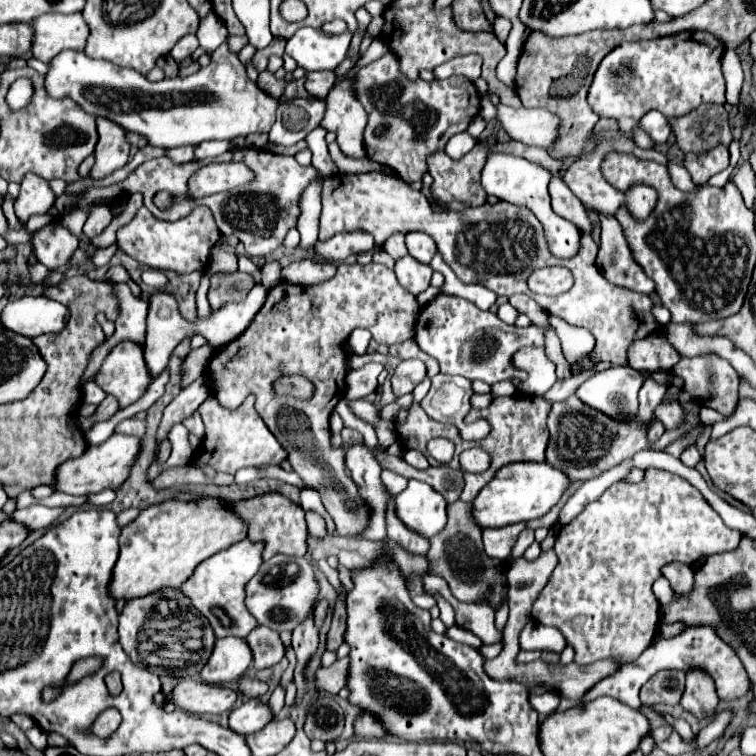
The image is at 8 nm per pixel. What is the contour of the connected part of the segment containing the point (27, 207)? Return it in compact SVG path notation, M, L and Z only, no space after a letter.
M26 173L26 177L20 183L20 195L14 203L14 209L18 219L26 223L30 215L46 213L54 205L54 199L56 195L46 179L38 177L36 173Z

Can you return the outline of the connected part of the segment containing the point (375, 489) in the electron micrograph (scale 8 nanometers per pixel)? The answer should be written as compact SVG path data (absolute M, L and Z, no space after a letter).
M354 443L346 451L346 467L352 471L352 479L360 487L360 497L370 505L372 521L362 533L364 539L384 539L386 537L386 503L388 493L382 487L376 457L364 443Z

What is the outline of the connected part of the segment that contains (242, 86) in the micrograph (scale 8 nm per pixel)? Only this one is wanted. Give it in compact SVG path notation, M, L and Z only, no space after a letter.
M222 43L208 67L196 75L162 79L150 83L134 69L122 69L114 63L90 59L86 53L62 51L48 63L44 89L54 99L70 97L84 111L106 117L126 131L142 133L150 145L170 149L180 145L198 145L208 139L236 139L252 133L268 133L274 125L274 115L280 99L268 97L254 81L248 79L244 65Z

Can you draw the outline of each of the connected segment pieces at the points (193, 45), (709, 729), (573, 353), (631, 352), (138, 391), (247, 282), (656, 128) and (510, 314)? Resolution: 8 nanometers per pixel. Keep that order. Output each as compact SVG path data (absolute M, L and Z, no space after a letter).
M188 35L182 37L182 41L178 41L178 45L174 45L174 49L170 51L170 55L180 63L186 57L192 57L192 53L198 49L198 39L196 35Z
M730 709L715 713L711 722L701 729L697 735L698 748L703 749L718 739L723 734L732 717L733 712Z
M550 314L548 316L549 323L554 327L560 339L565 359L573 366L573 373L580 374L580 366L577 362L578 351L592 349L593 342L595 342L593 335L587 329L571 326L557 316Z
M650 335L636 341L628 349L628 365L640 371L668 371L668 365L678 363L678 351L666 341L664 335Z
M132 341L118 343L106 357L94 381L117 399L120 409L136 403L152 383L142 345Z
M240 271L234 275L214 275L210 279L210 289L208 289L210 307L216 311L226 303L240 303L246 299L252 287L254 279Z
M650 111L646 113L640 121L638 121L638 127L642 131L648 133L648 137L654 141L654 143L666 143L666 139L670 137L670 125L666 121L666 117L658 111Z
M504 303L504 305L500 305L498 307L498 313L496 313L504 323L508 323L508 325L512 325L514 321L516 321L516 315L518 315L518 311L510 305L510 303Z

